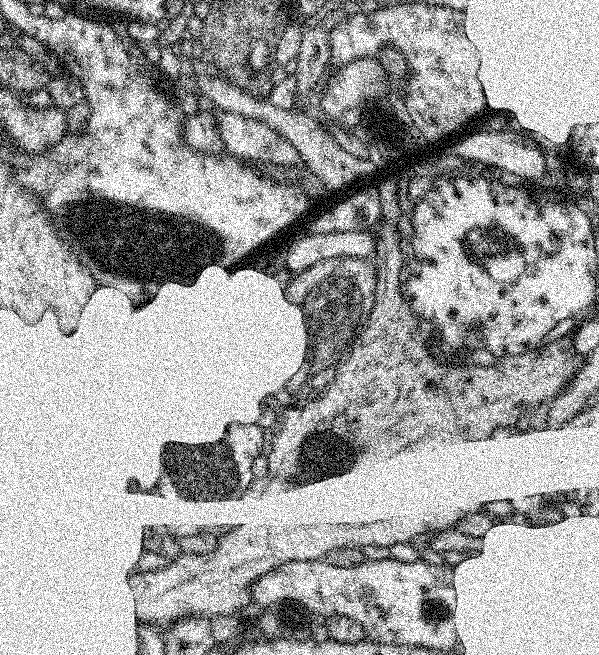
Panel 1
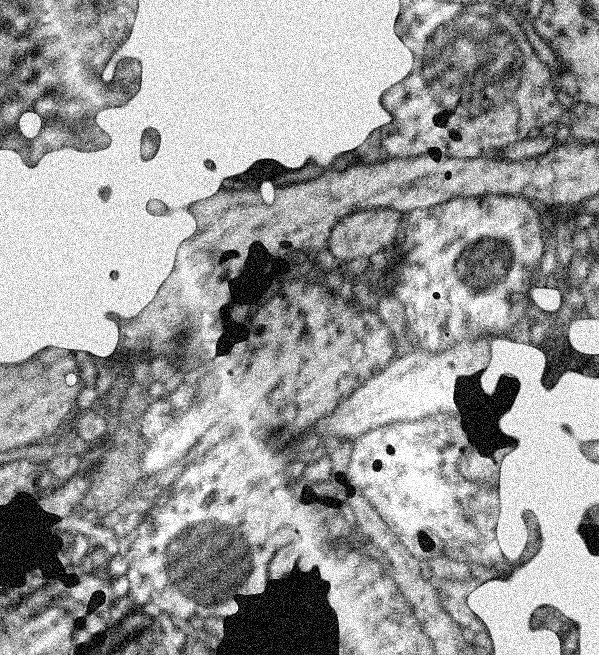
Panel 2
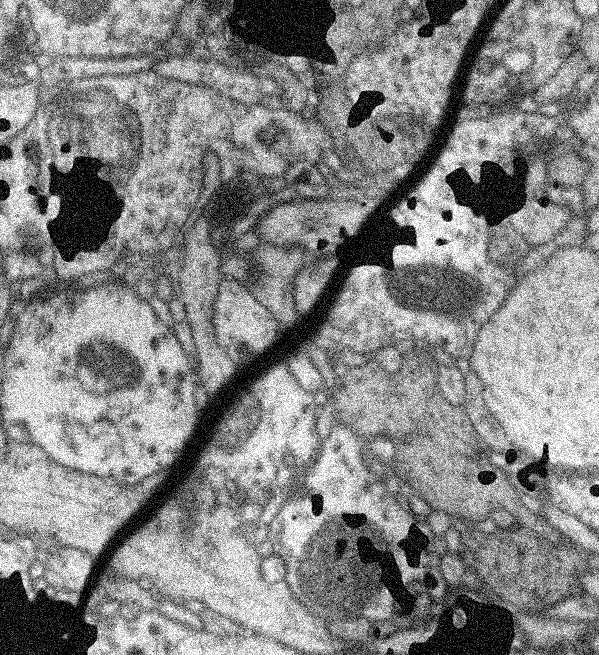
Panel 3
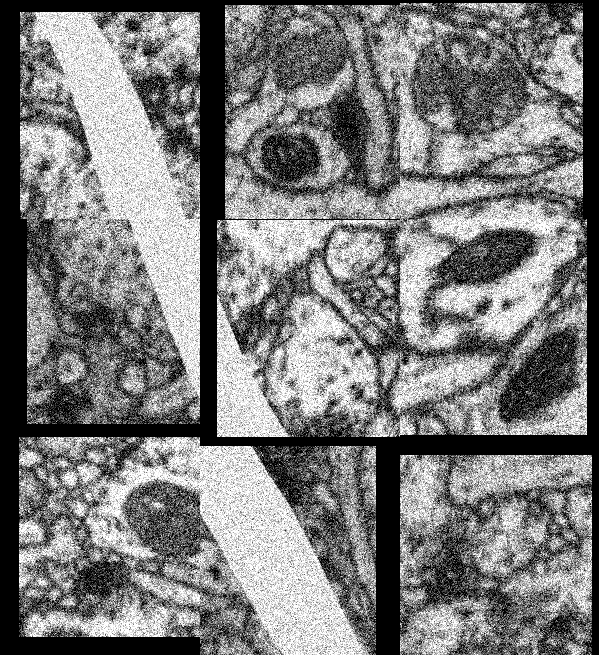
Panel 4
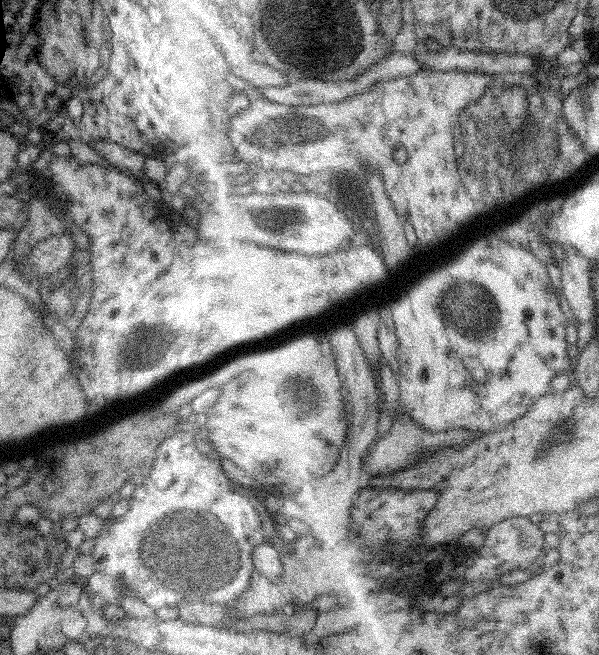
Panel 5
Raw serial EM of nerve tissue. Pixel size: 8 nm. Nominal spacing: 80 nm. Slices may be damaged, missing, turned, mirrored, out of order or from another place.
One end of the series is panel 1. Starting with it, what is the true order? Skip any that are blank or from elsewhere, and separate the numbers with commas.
1, 3, 5, 4, 2

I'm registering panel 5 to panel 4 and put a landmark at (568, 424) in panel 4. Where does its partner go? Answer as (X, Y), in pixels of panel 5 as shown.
(595, 476)

